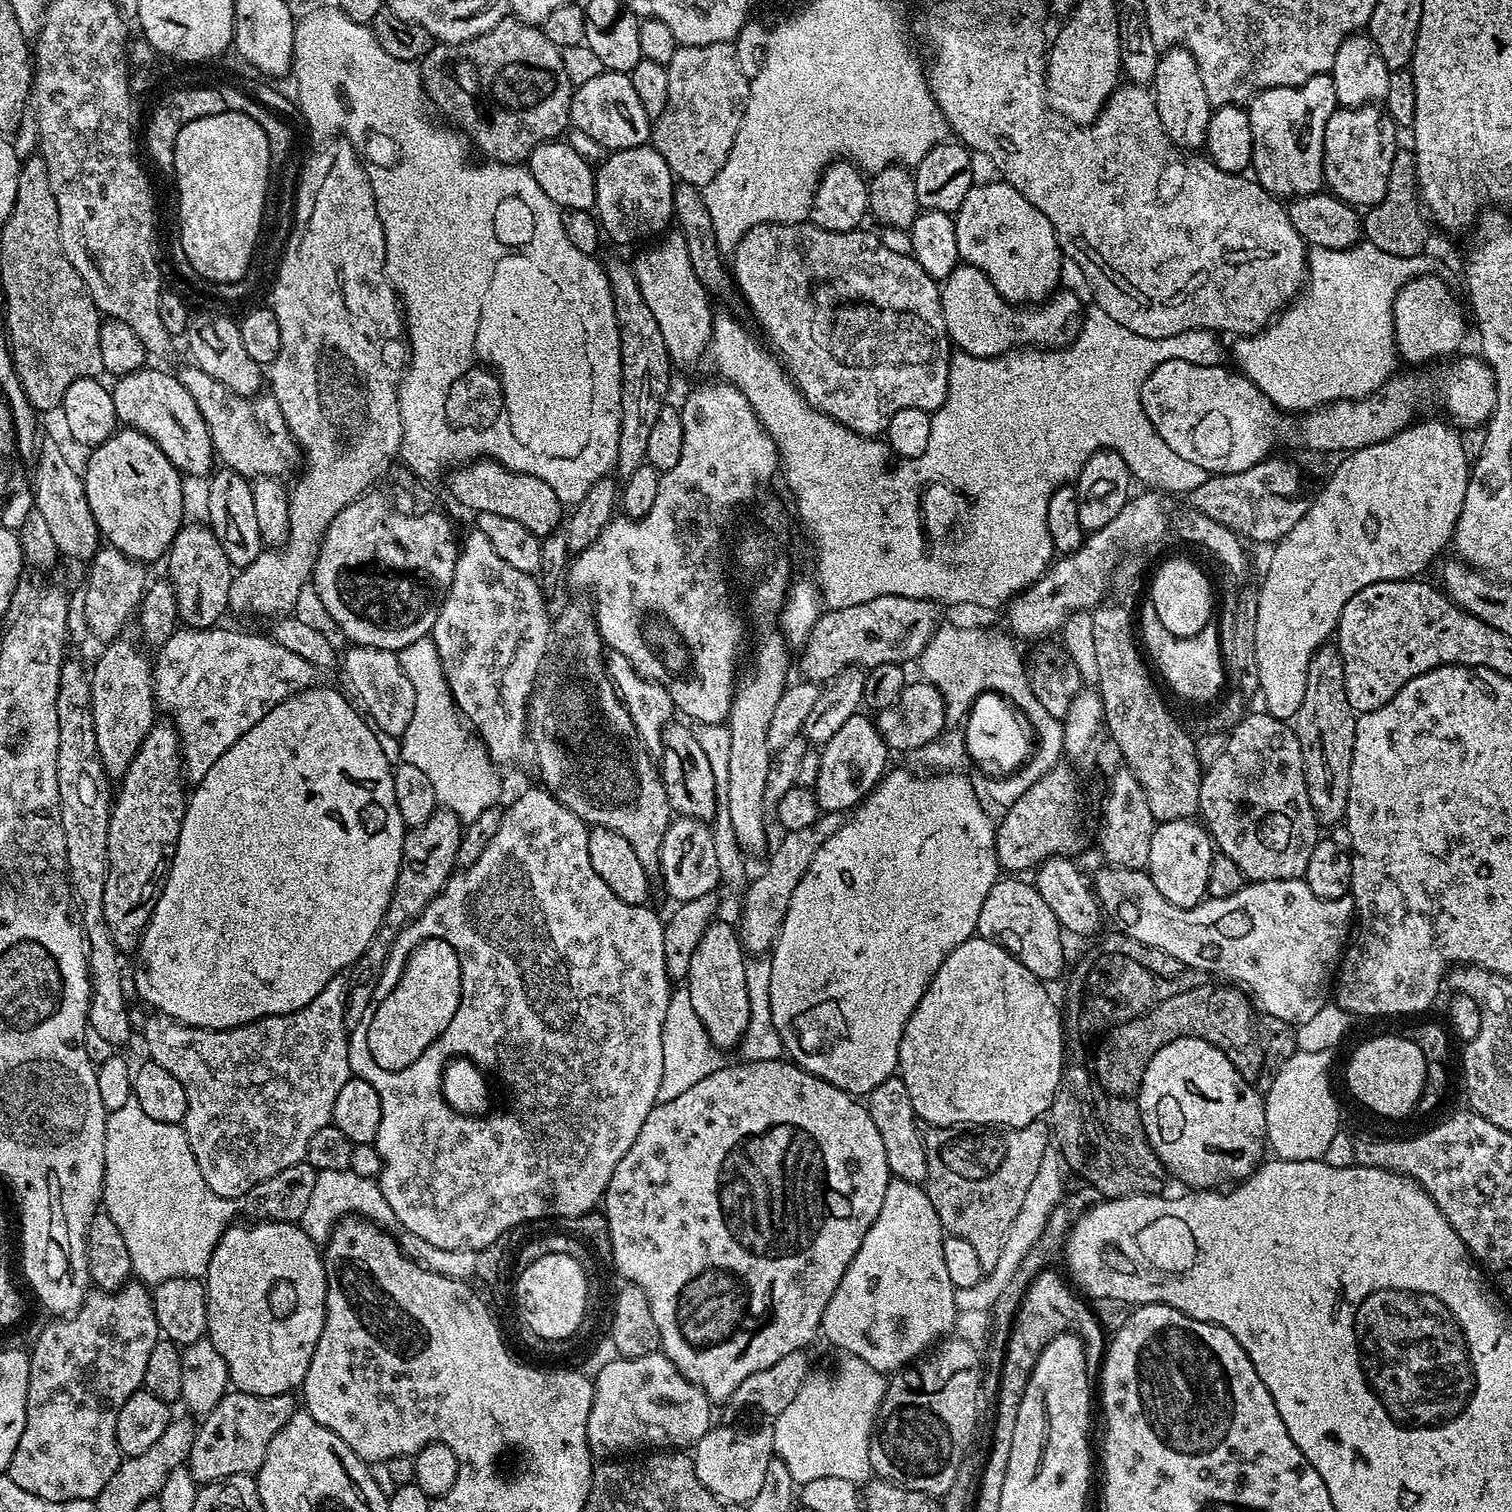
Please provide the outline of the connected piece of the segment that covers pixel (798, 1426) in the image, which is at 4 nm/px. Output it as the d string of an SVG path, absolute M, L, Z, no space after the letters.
M856 1356L843 1359L833 1376L805 1380L793 1401L773 1419L773 1451L788 1466L795 1483L832 1477L862 1484L871 1477L869 1442L888 1380Z

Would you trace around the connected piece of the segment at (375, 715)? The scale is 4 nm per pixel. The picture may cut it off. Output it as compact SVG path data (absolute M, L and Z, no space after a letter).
M348 646L342 652L342 668L343 664L344 676L352 683L353 690L364 699L371 723L385 737L403 736L410 726L410 718L414 718L414 686L410 686L410 678L406 678L406 670L402 670L399 655L377 648Z

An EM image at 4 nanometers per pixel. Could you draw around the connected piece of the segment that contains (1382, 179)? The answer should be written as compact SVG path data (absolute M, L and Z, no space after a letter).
M1367 104L1361 108L1337 107L1330 122L1326 122L1324 131L1324 183L1327 191L1337 199L1343 200L1345 204L1355 206L1360 210L1367 210L1373 204L1382 202L1387 192L1391 166L1398 149L1396 132L1398 133L1398 126L1383 107L1375 104Z

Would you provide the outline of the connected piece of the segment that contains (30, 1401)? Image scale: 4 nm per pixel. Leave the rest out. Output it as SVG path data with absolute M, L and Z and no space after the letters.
M125 1282L115 1292L101 1292L99 1290L89 1291L84 1297L84 1305L76 1312L63 1318L52 1318L52 1321L36 1336L36 1345L30 1348L28 1361L30 1362L29 1394L26 1398L26 1422L22 1436L18 1440L17 1449L14 1450L13 1458L10 1459L6 1474L14 1482L14 1486L22 1486L30 1494L38 1498L46 1498L50 1502L70 1502L71 1500L90 1500L95 1498L114 1478L118 1470L122 1453L116 1441L116 1427L118 1426L118 1410L130 1398L130 1394L141 1391L146 1374L146 1361L150 1359L150 1350L162 1339L162 1333L158 1326L158 1318L154 1314L151 1291L143 1283Z

